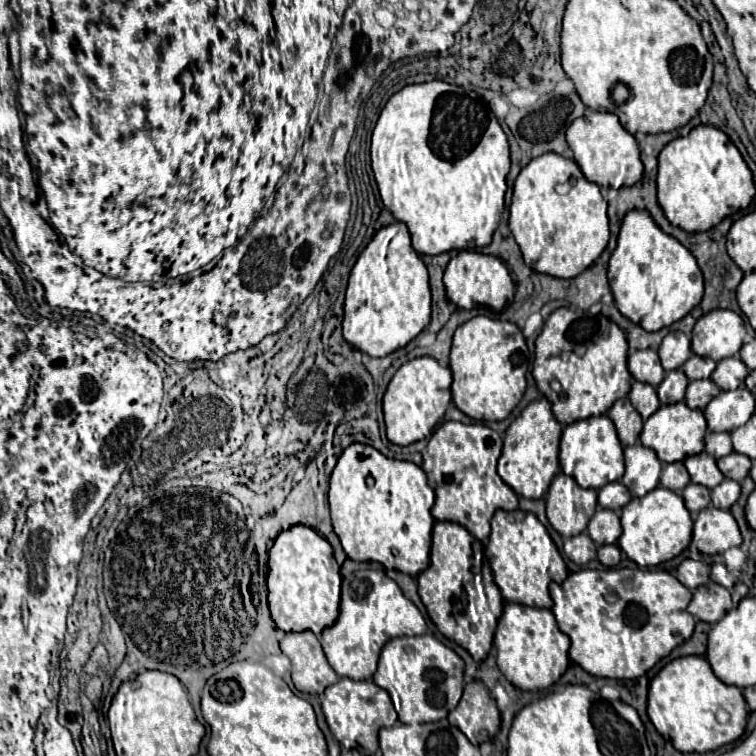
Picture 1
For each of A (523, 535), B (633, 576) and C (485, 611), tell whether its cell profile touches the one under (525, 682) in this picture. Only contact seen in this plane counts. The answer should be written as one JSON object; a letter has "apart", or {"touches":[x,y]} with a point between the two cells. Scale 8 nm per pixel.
{"A":{"touches":[528,605]},"B":{"touches":[562,632]},"C":{"touches":[497,626]}}

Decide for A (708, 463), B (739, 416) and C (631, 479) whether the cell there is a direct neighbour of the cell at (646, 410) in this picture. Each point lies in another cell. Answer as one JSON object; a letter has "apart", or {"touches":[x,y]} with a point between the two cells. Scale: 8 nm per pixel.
{"A":"apart","B":"apart","C":"apart"}

